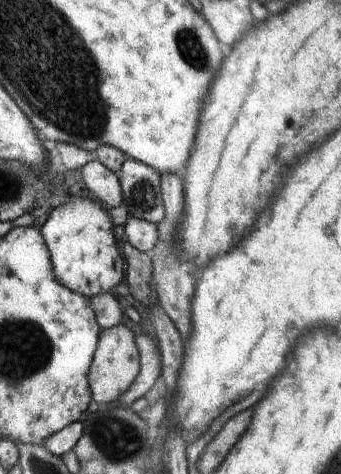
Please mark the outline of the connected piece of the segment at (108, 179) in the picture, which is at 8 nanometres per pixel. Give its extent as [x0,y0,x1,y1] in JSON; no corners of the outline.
[81,159,123,210]

